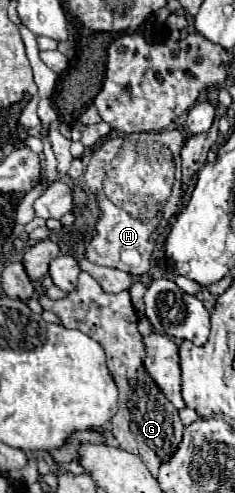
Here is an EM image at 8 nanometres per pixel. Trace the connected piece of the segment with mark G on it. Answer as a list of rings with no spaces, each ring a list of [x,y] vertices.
[[[81,273],[75,291],[71,291],[65,299],[53,301],[47,295],[39,297],[43,309],[59,315],[61,325],[69,329],[77,329],[97,339],[99,345],[107,353],[107,367],[115,379],[119,389],[119,411],[111,419],[111,433],[119,441],[121,449],[139,455],[147,465],[153,477],[159,475],[159,467],[171,459],[183,439],[183,423],[179,419],[173,403],[161,393],[153,377],[147,373],[143,365],[145,343],[137,329],[137,315],[131,305],[129,291],[121,291],[117,295],[105,293],[99,283],[89,275]]]

